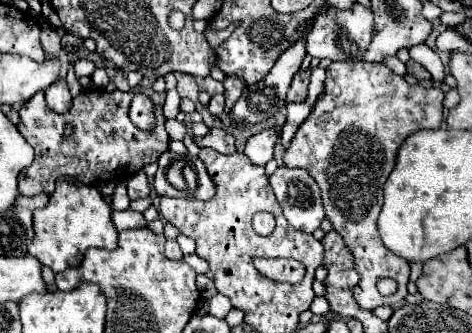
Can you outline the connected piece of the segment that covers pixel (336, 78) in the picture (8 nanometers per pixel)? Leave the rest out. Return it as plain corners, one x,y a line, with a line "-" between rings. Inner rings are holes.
335,61
327,69
325,89
319,95
315,107
311,109
309,117
303,121
295,137
291,139
289,147
285,149
285,165
289,167
303,167
321,187
323,207
327,219
333,223
333,229
343,237
345,247
353,255
355,269
359,273
359,283
353,289
353,297
361,309
373,311
377,305
403,305
407,297
407,283
409,283
409,263
401,261
401,257
393,257
377,231
377,217
383,205
383,185
391,175
397,159
397,149
401,143
419,129
439,129
443,121
443,93
437,87
423,87
423,85
409,85
405,79
381,63
367,63
367,61
-
383,277
391,277
397,281
397,291
389,297
383,297
377,291
377,281

